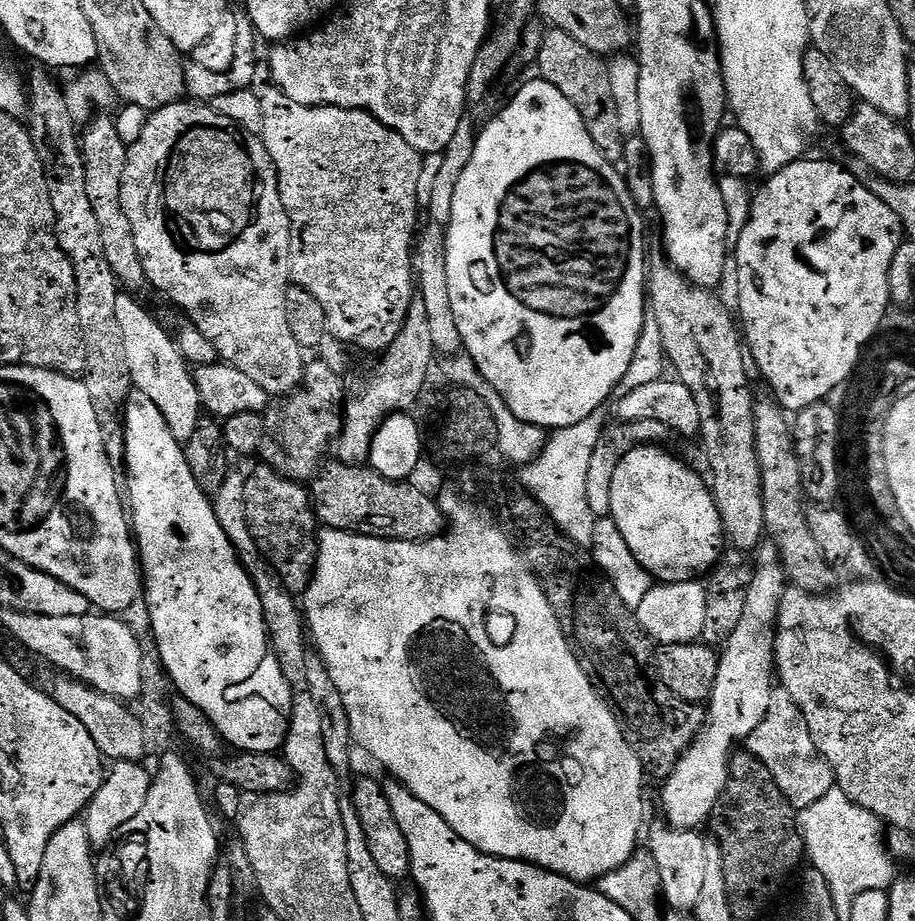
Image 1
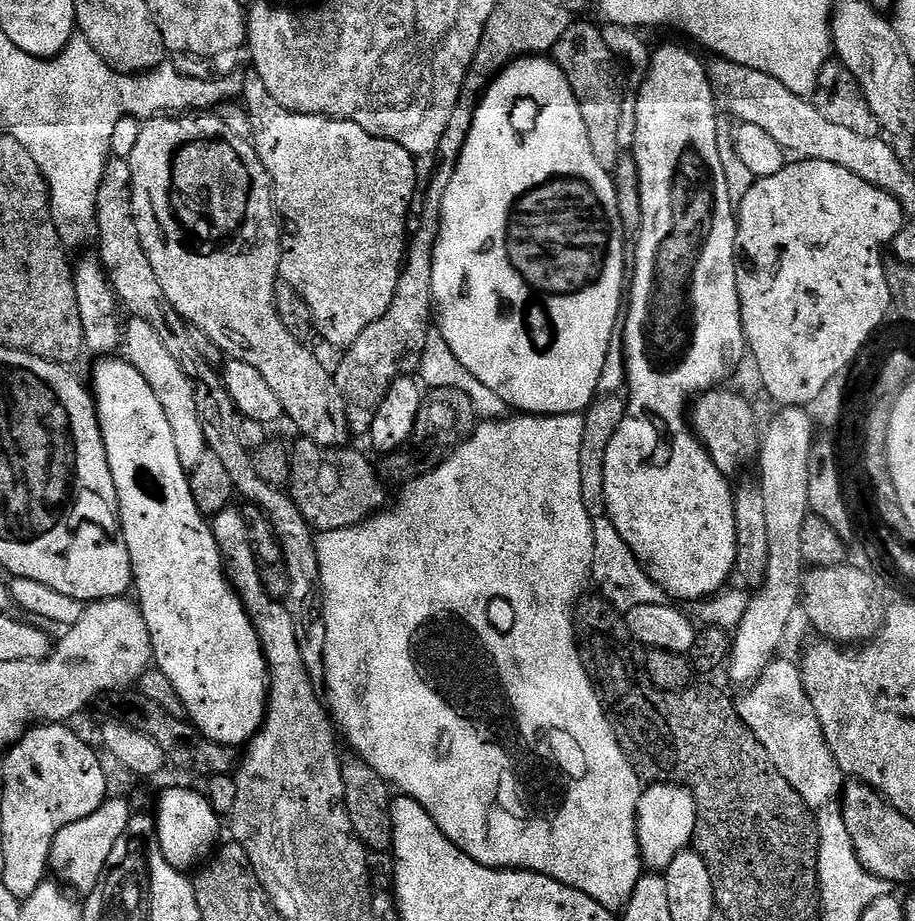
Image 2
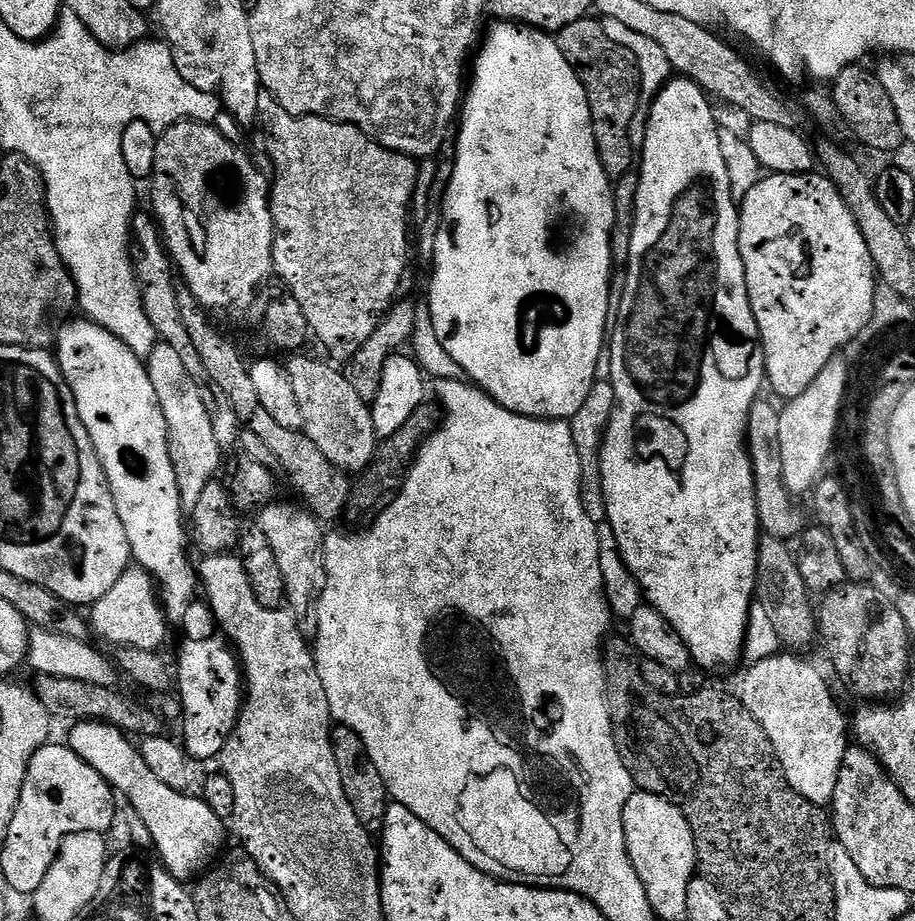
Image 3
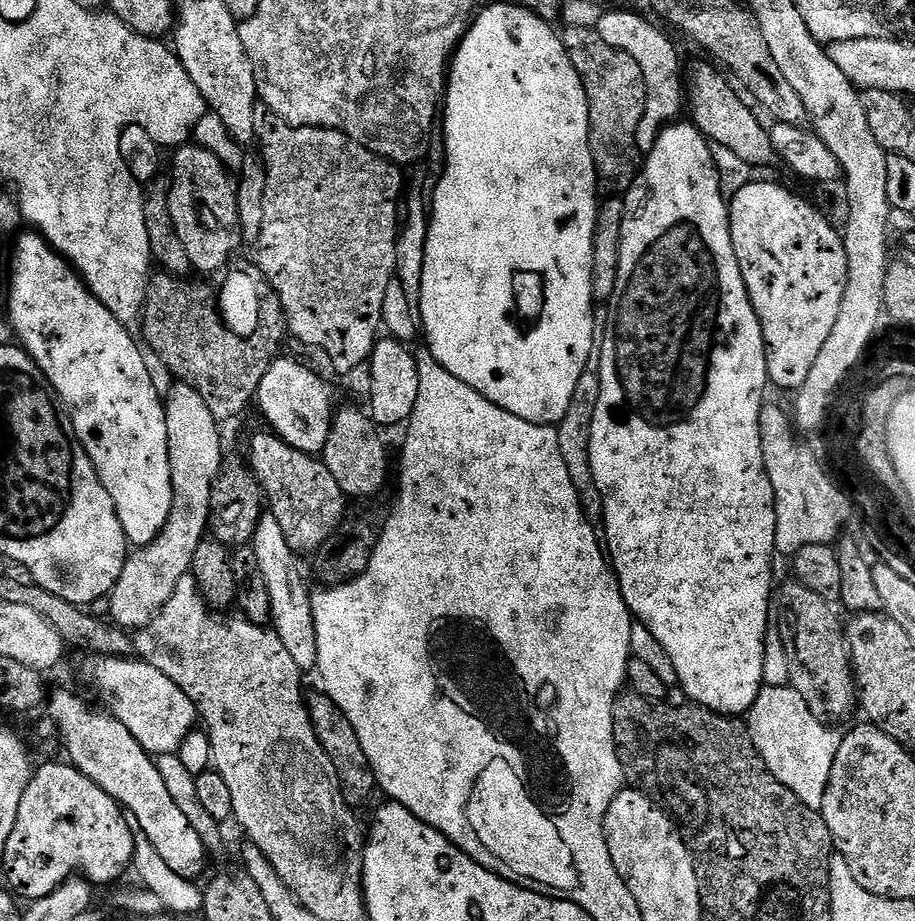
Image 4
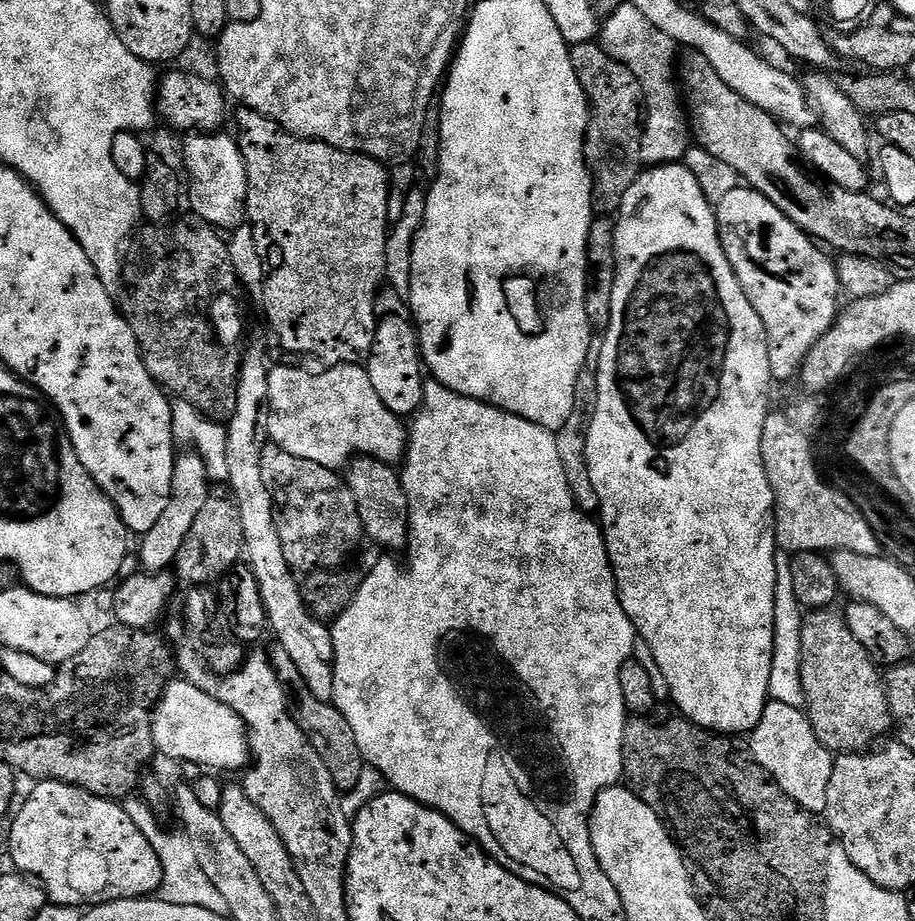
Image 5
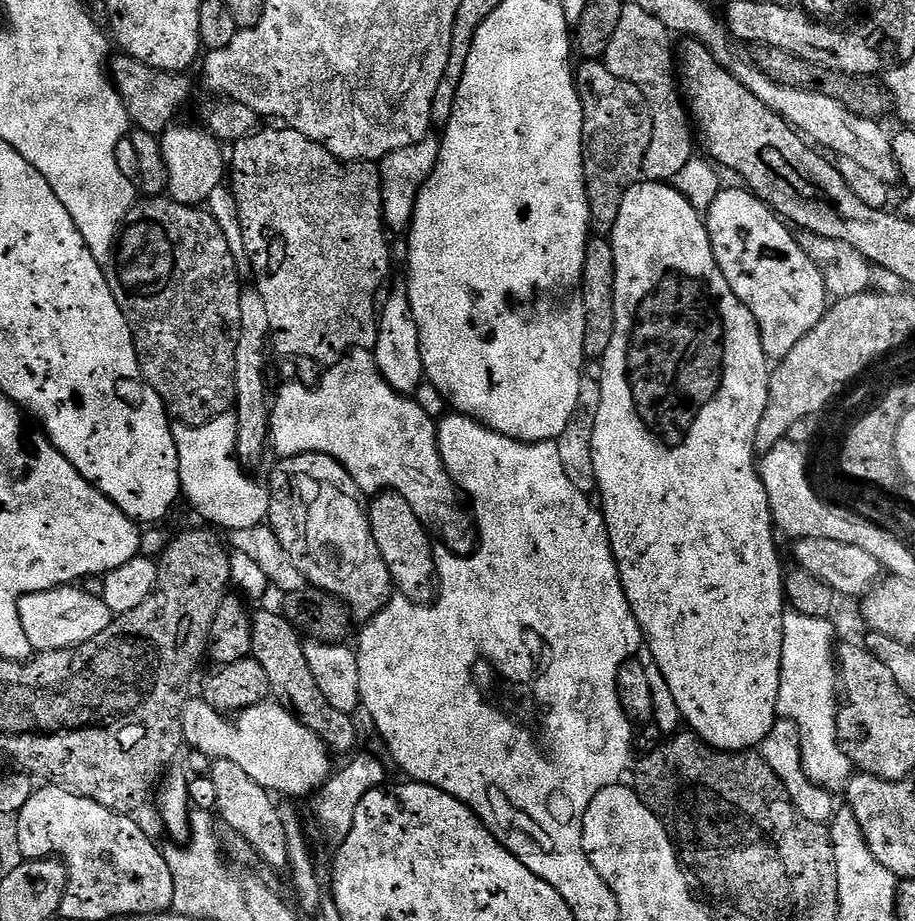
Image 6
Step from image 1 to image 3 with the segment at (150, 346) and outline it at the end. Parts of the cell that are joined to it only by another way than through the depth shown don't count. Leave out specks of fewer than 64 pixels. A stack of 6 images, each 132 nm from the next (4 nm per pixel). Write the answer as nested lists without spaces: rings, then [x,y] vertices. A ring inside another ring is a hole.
[[[163,342],[157,344],[146,361],[150,382],[154,382],[154,394],[158,394],[158,402],[166,418],[168,449],[178,478],[180,504],[185,513],[190,514],[198,506],[198,498],[209,482],[217,479],[222,449],[218,446],[218,438],[214,438],[214,426],[210,422],[201,385],[196,385],[191,370],[184,364],[187,364],[186,358],[178,354],[174,346]]]

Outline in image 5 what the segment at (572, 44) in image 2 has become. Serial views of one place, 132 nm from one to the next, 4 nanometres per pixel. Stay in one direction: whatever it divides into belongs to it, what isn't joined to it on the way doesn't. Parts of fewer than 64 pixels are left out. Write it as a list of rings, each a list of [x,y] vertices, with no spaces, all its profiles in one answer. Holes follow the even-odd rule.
[[[599,43],[574,44],[570,48],[574,74],[588,95],[588,129],[584,135],[584,161],[592,176],[592,203],[600,214],[616,214],[630,186],[642,171],[640,143],[644,137],[644,91],[622,62],[610,58]]]

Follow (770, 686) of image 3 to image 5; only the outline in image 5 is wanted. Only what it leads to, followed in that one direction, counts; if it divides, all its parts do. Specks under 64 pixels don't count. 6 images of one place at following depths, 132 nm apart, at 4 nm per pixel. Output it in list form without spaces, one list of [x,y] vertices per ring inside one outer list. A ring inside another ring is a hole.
[[[769,699],[758,726],[750,733],[750,740],[752,759],[772,775],[772,781],[807,812],[823,814],[826,810],[826,790],[830,790],[834,756],[826,746],[822,746],[814,726],[808,721],[807,711]]]

